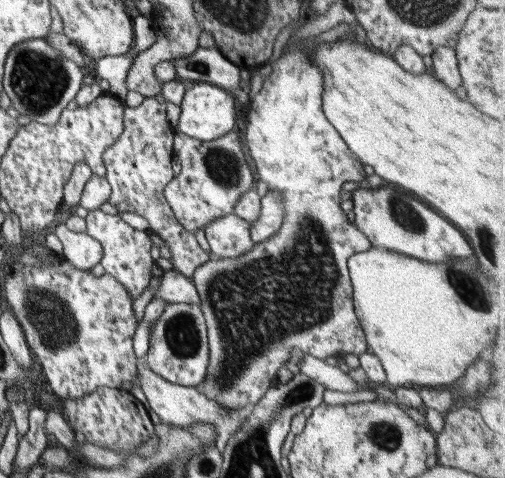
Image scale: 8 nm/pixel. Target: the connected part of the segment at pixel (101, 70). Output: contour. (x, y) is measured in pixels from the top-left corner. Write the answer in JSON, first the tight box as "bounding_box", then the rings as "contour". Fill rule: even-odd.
{"bounding_box":[95,52,132,102],"contour":[[[128,52],[121,56],[104,56],[97,59],[95,64],[96,74],[107,91],[105,94],[113,96],[119,102],[126,102],[126,94],[129,91],[126,85],[128,68],[132,65]]]}

